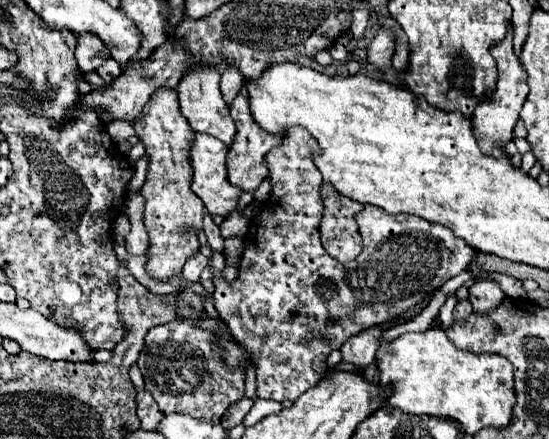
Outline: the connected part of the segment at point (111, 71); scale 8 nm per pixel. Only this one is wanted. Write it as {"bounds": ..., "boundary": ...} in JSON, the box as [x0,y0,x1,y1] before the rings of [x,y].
{"bounds":[97,58,121,84],"boundary":[[[107,58],[107,60],[97,68],[97,74],[99,74],[107,84],[120,76],[121,72],[121,66],[113,60],[113,58]]]}

